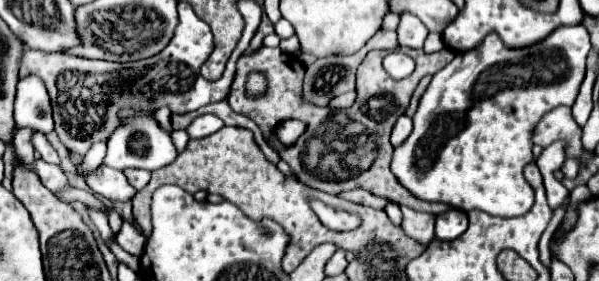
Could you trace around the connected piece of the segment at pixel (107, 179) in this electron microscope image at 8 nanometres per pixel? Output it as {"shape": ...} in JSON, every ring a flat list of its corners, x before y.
{"shape":[[101,164,97,170,93,170,89,174,81,172,81,176,83,176,83,180,87,182,87,186,95,194,99,194,99,196,103,196,103,198,107,198,111,202,113,200,131,200,135,196,135,192,137,192,127,182,127,178,125,178,123,172,113,170,109,166,105,166,105,164]]}

